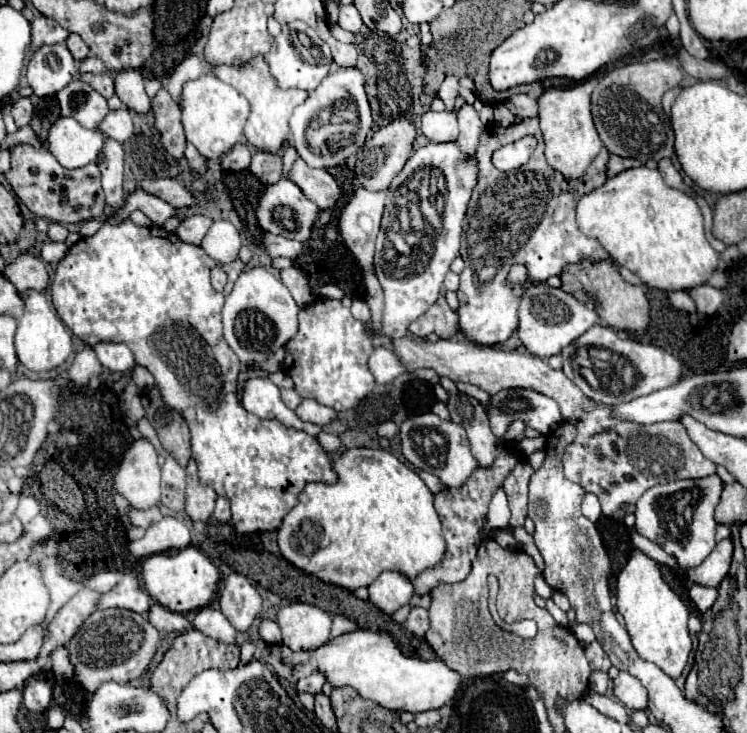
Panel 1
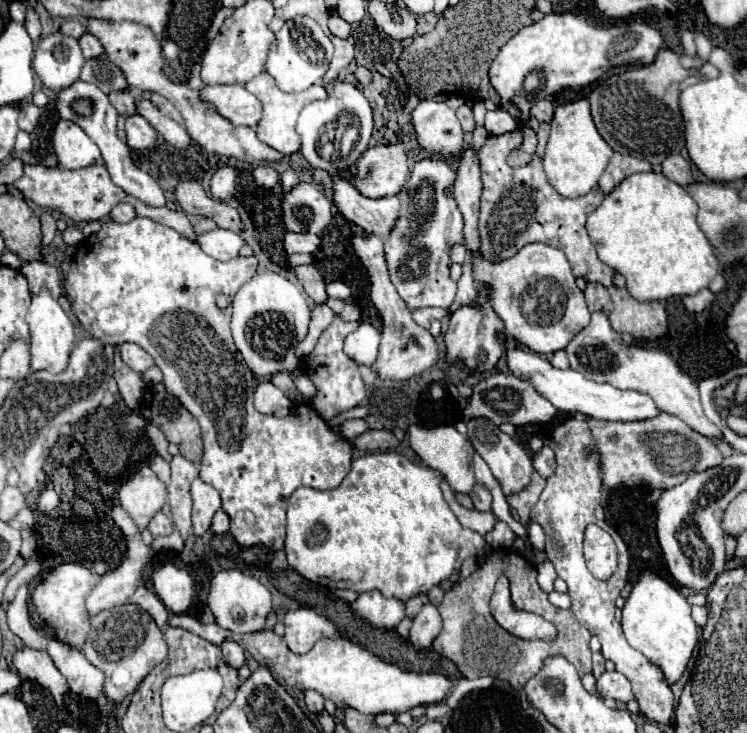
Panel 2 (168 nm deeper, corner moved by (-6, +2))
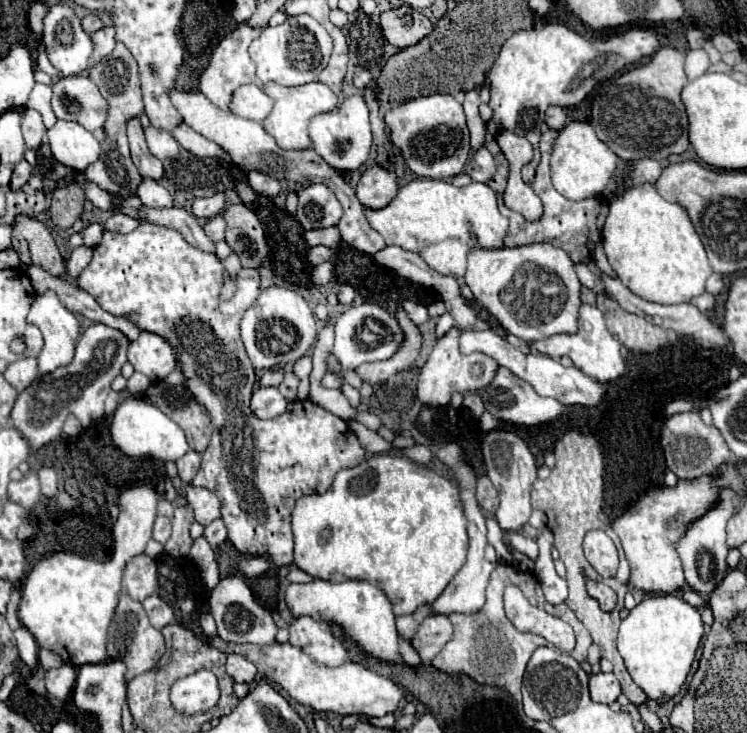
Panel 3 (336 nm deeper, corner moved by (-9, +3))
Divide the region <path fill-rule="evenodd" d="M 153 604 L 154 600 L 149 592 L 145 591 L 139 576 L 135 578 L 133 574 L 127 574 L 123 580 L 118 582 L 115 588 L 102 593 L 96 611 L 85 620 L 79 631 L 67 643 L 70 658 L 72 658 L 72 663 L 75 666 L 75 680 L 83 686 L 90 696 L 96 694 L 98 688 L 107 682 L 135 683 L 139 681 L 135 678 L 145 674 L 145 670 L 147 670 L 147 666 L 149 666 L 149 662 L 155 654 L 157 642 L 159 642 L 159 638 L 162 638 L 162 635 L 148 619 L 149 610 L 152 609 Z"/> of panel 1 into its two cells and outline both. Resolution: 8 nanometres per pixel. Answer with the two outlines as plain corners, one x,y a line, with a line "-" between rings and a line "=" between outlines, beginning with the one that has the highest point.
127,574
115,588
102,593
96,610
123,608
137,612
143,617
148,617
153,604
154,600
149,592
145,591
139,576
135,578
133,574
=
123,608
96,610
67,643
75,666
75,680
90,696
96,694
98,688
107,682
135,683
139,681
135,678
145,674
159,638
162,638
162,635
152,626
148,617
137,612

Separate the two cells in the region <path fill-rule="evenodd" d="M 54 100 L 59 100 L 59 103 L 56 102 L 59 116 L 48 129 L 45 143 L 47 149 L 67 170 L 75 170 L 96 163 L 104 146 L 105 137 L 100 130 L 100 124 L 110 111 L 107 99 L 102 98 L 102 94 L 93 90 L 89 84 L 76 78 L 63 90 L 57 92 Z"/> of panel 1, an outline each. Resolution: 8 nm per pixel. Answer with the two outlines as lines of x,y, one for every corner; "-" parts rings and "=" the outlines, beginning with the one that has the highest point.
76,78
57,92
54,100
59,100
60,117
75,118
83,128
102,133
100,124
109,114
108,102
89,84
=
58,116
48,129
45,145
63,168
75,170
97,162
104,139
102,133
83,128
75,118

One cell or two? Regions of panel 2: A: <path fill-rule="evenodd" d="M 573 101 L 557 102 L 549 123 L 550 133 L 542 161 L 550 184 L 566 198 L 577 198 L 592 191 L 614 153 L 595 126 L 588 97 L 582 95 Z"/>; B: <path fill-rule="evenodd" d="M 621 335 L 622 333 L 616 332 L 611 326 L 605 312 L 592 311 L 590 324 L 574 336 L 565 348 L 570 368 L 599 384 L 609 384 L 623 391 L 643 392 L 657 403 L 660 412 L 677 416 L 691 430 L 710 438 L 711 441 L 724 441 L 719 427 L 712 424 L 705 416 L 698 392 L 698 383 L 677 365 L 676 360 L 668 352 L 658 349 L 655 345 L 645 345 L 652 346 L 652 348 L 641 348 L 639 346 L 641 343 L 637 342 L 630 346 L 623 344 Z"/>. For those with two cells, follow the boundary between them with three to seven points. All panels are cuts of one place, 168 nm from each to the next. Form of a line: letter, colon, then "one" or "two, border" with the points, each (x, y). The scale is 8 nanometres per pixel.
A: one
B: one

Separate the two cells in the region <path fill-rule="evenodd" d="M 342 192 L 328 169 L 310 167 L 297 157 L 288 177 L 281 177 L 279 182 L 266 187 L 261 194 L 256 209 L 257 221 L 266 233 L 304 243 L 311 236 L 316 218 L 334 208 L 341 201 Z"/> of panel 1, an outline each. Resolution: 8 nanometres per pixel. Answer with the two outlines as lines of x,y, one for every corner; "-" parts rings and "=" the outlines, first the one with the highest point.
303,159
297,161
289,171
290,178
307,198
317,203
322,213
329,212
342,199
342,189
328,169
317,169
308,166
=
281,177
279,182
266,187
266,190
260,196
256,209
257,221
263,231
301,243
310,238
314,221
321,214
317,203
307,198
301,188
288,177

